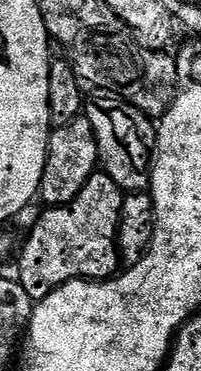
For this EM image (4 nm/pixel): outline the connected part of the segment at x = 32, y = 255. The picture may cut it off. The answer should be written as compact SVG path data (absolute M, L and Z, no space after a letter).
M95 171L87 179L83 191L66 205L46 208L45 214L33 225L25 246L20 246L21 262L16 276L23 291L34 302L44 299L53 289L69 281L105 279L110 276L113 264L118 264L119 249L115 244L121 222L121 208L126 194L103 171Z

